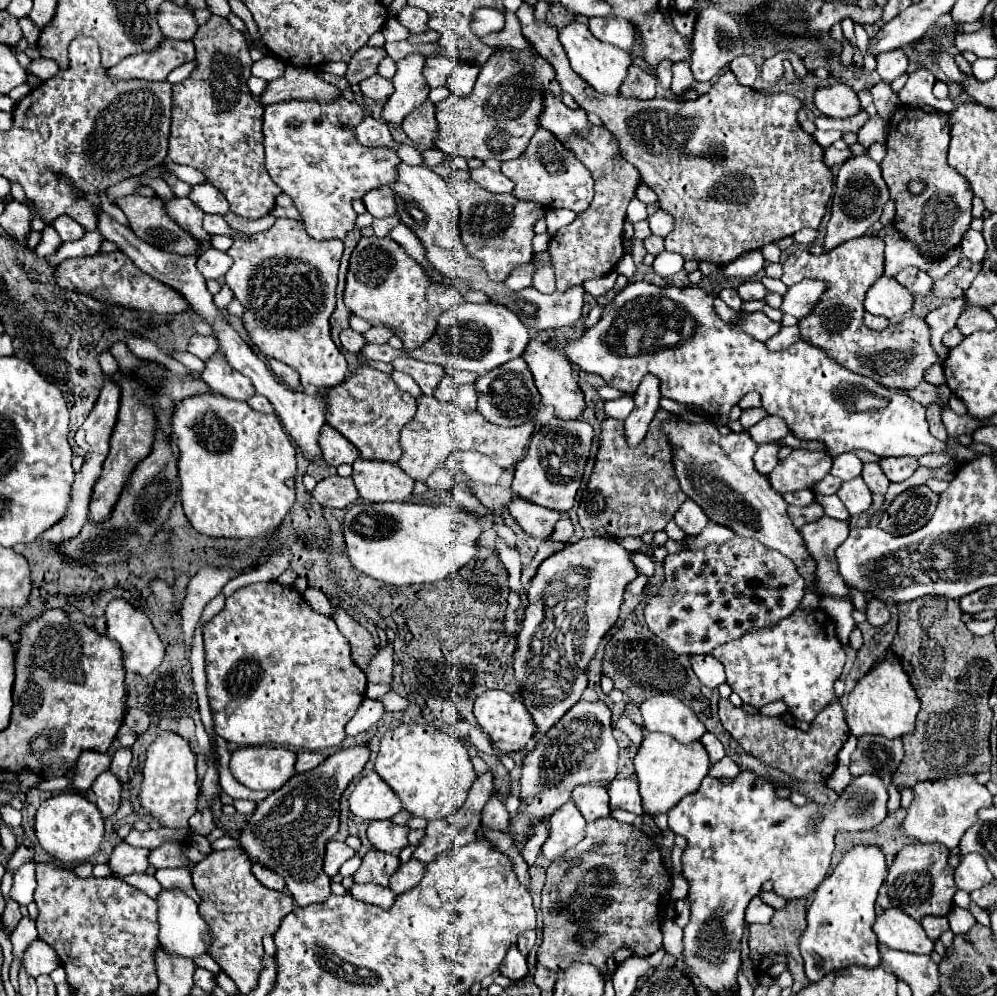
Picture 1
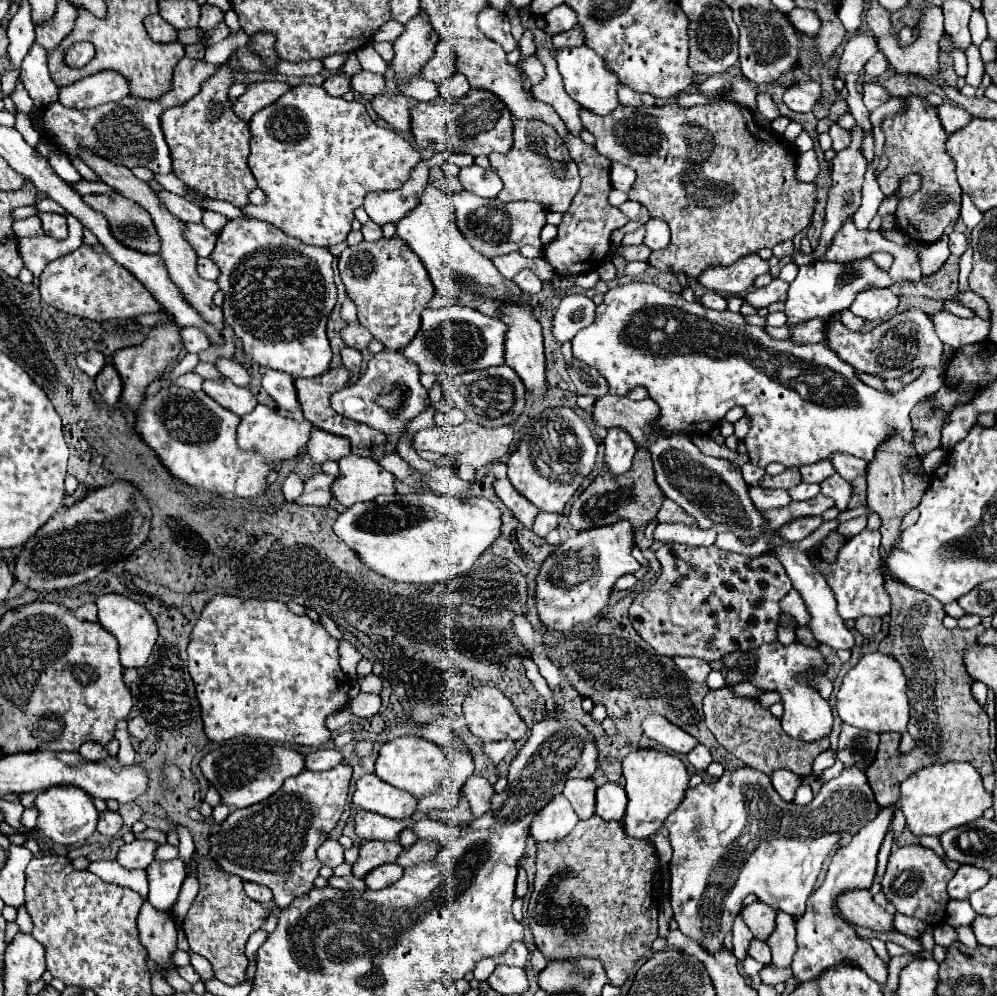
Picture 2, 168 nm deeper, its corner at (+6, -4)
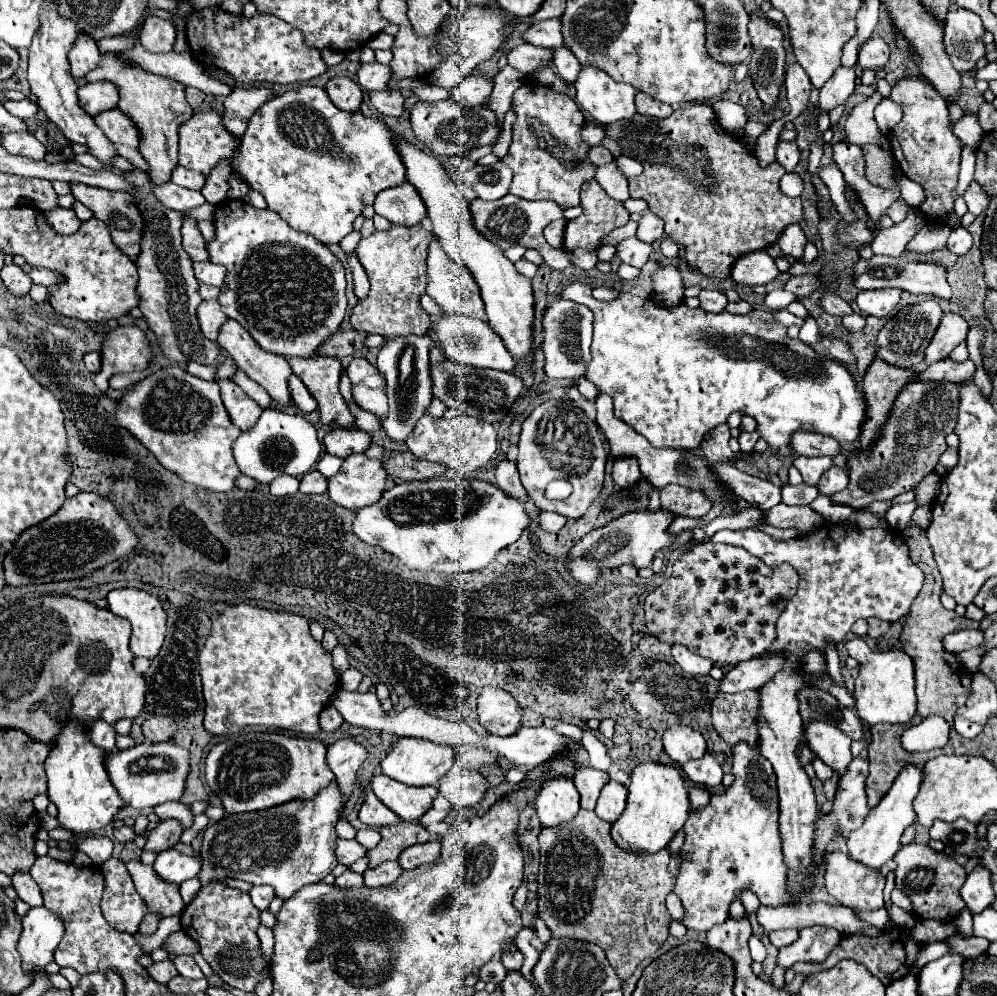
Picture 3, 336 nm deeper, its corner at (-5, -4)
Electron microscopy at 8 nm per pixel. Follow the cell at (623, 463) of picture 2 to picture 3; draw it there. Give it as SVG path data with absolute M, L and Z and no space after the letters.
M625 458L625 460L615 460L613 464L613 480L621 490L633 488L639 480L641 480L641 472L639 472L639 464L633 458Z

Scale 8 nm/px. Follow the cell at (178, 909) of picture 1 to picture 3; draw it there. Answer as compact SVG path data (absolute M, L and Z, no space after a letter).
M173 848L167 852L159 852L153 866L163 880L173 882L173 884L181 884L189 878L195 878L197 872L201 870L201 862L195 856L181 854Z

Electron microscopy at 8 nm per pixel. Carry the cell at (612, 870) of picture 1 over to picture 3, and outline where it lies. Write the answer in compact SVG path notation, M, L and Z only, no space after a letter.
M581 810L575 820L557 824L555 828L543 828L539 832L539 872L537 880L537 904L539 916L545 920L555 938L575 938L601 946L609 964L615 968L621 980L627 980L639 962L661 948L669 938L671 916L665 908L665 898L673 890L675 878L669 874L671 855L667 850L657 854L633 854L625 852L609 836L611 824L601 820L595 812Z

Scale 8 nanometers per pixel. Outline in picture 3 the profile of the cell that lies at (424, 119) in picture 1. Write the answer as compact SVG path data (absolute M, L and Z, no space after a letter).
M371 90L369 102L383 114L383 116L401 116L403 112L403 96L399 90Z

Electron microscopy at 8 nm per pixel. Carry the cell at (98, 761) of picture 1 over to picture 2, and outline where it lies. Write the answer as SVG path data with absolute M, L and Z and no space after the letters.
M84 742L78 752L80 752L80 756L82 756L84 760L88 760L88 762L100 762L100 760L108 758L108 752L104 750L104 746L100 746L100 744L96 744L96 742Z

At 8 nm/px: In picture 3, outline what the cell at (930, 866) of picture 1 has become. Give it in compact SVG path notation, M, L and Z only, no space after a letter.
M907 844L907 846L901 846L901 850L895 854L893 860L897 862L895 886L911 898L913 914L917 914L917 918L955 920L957 914L965 908L959 890L967 874L963 866L959 866L951 856L943 852L935 852L925 844Z

